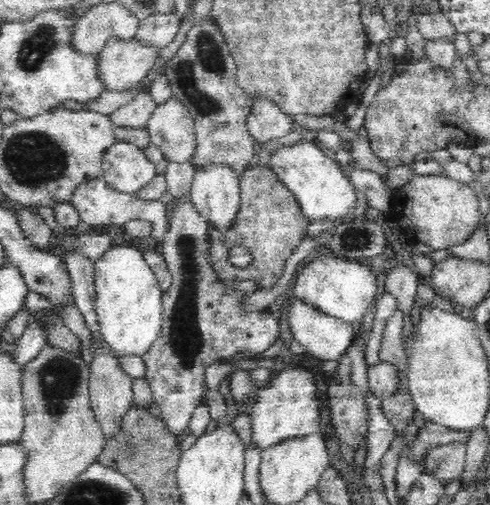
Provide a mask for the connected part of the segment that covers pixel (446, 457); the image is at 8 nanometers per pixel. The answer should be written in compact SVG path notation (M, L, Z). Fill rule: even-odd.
M456 439L438 447L431 452L423 468L425 472L434 471L448 484L465 468L467 442Z

